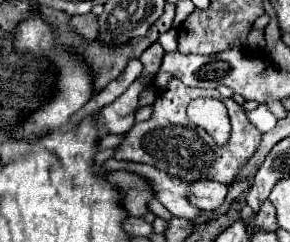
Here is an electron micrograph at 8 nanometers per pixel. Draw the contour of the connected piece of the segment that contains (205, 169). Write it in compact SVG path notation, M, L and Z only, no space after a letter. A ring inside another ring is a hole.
M171 79L169 89L159 95L159 99L153 105L153 115L145 123L135 123L131 131L127 133L123 145L117 149L115 159L117 161L133 161L133 163L145 163L151 167L157 167L173 177L185 179L187 183L209 179L209 181L219 181L225 185L231 185L237 177L237 173L243 169L245 161L257 151L261 143L261 131L253 129L249 125L247 113L243 105L235 103L233 99L225 99L219 95L217 89L201 89L201 87L187 87L177 79ZM197 97L219 97L231 117L231 139L225 145L217 145L213 137L205 129L197 129L191 125L189 117L185 115L187 103Z

